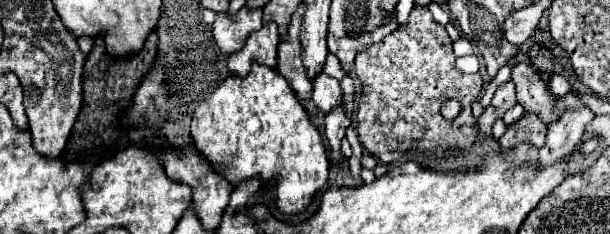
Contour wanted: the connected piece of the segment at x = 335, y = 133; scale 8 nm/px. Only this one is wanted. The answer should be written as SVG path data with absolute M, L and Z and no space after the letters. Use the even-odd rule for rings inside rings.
M344 102L338 104L338 108L332 108L332 112L324 114L324 134L330 144L330 156L332 160L340 162L344 154L340 152L340 140L346 136L346 130L350 126L350 116L344 110Z

